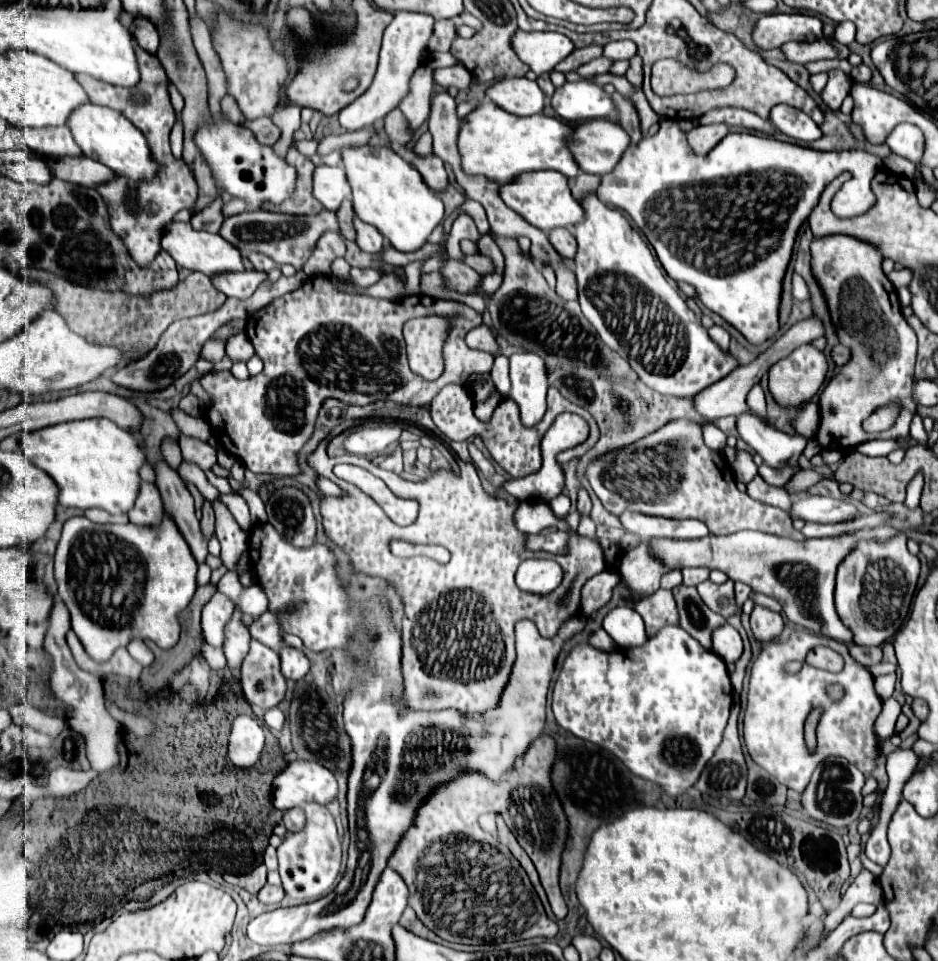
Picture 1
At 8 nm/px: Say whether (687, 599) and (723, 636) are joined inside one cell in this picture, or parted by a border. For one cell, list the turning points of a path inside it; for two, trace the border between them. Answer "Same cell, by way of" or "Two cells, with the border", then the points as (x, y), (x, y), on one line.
Two cells, with the border (711, 650), (711, 646), (713, 644), (712, 635), (715, 631), (715, 628), (722, 627), (723, 624), (727, 623)

